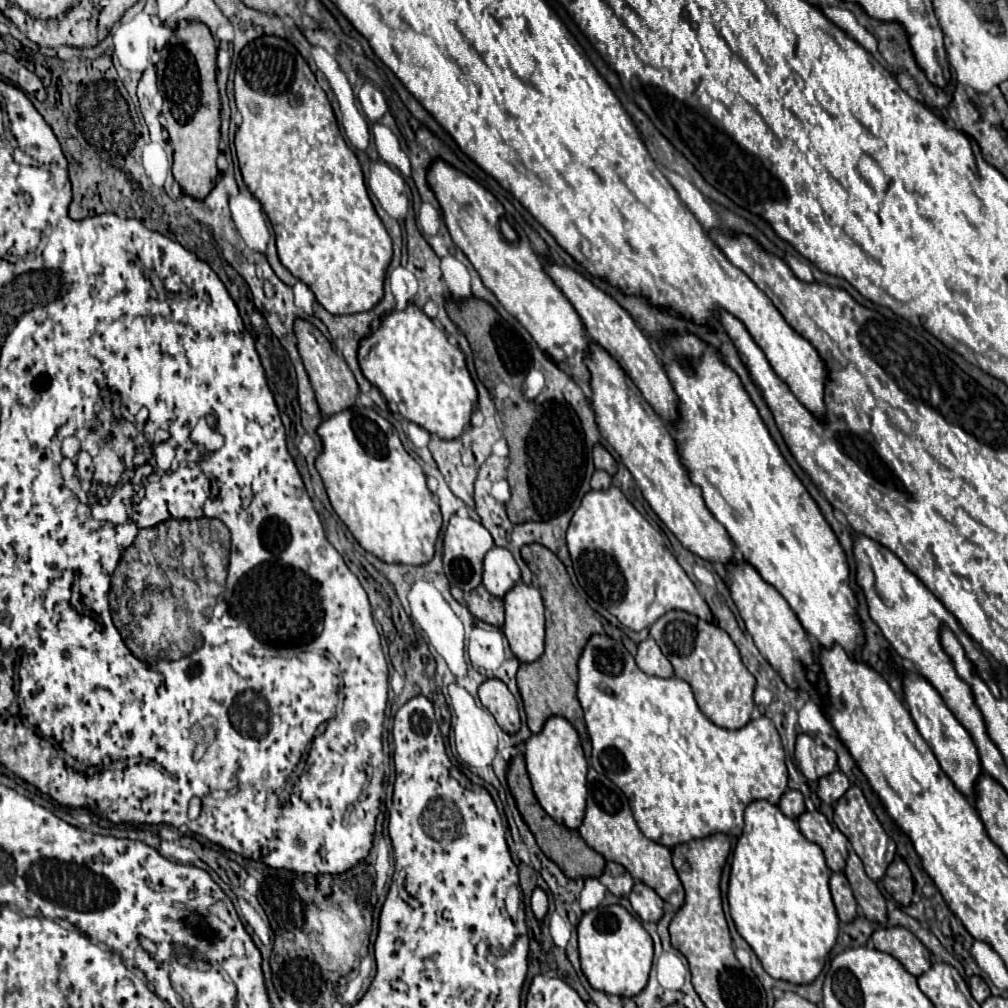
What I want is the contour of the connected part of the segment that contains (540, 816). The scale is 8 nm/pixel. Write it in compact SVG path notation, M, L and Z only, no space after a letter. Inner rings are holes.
M516 754L510 764L508 764L508 786L510 786L510 792L512 796L516 798L518 802L518 810L524 818L524 822L530 826L538 846L542 848L542 852L546 852L546 856L550 856L550 860L554 860L558 864L558 868L562 868L562 872L566 872L566 876L570 878L598 878L602 874L602 868L604 868L604 858L602 854L594 852L582 838L576 830L570 830L562 824L556 824L544 810L542 806L536 802L534 798L534 792L532 792L532 786L530 786L530 780L528 780L528 774L526 774L526 768L524 768L524 756L522 754Z

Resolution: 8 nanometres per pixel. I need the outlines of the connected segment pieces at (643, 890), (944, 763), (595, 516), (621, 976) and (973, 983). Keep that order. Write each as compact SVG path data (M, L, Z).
M636 882L628 896L634 912L648 922L658 922L662 916L662 898L644 882Z
M908 674L904 680L904 702L916 722L918 732L932 748L934 756L938 758L942 770L948 774L948 778L954 782L954 786L970 800L976 802L976 782L982 774L978 750L970 738L970 734L960 726L960 722L954 718L954 714L946 708L940 694L920 676Z
M620 488L590 490L582 498L568 526L566 544L580 586L630 630L648 628L670 610L684 610L702 620L712 620L708 604L664 546L662 534L624 498Z
M598 906L584 912L578 922L578 946L582 972L594 990L616 996L636 996L646 986L654 954L652 938L624 906Z
M972 976L970 982L968 982L968 986L970 986L970 992L972 992L974 1000L980 1002L980 1004L990 996L990 988L986 986L986 982L980 976Z

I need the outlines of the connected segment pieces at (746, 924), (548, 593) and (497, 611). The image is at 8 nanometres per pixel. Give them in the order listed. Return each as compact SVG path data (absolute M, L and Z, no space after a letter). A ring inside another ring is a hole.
M754 800L752 804L748 804L746 812L744 812L744 830L736 842L736 848L732 852L732 868L730 868L730 880L728 880L728 906L730 906L730 916L736 924L736 930L738 934L750 944L750 948L754 950L754 954L758 956L758 960L762 962L764 970L772 976L772 978L778 978L778 980L786 980L786 982L792 982L792 984L810 984L824 968L824 962L826 962L826 956L830 952L830 948L834 946L836 938L838 938L838 916L836 916L836 908L834 908L834 902L832 902L832 896L830 896L830 888L828 888L828 878L830 878L830 868L826 866L824 862L824 854L820 850L818 844L810 842L798 828L796 820L784 816L780 812L780 808L776 804L770 804L768 800Z
M526 544L522 546L522 558L532 570L536 584L540 588L540 594L544 598L544 608L546 608L546 648L544 654L530 662L530 664L520 664L518 668L518 690L524 702L526 710L526 722L528 728L538 734L542 730L542 724L550 716L562 716L566 718L584 738L584 718L582 718L582 708L576 698L576 662L582 654L582 648L586 640L600 632L606 634L608 630L602 624L602 616L594 612L584 598L578 596L574 590L570 576L566 574L564 564L542 544Z
M480 584L474 588L474 592L468 594L464 600L468 610L482 622L488 622L492 626L502 626L504 624L504 602L498 596L488 594L488 590Z

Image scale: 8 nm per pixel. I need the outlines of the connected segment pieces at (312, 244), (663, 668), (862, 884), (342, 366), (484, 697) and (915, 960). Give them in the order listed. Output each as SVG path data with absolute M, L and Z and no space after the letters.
M260 36L256 40L252 40L250 44L246 44L238 56L236 62L236 80L234 80L234 98L236 98L236 106L242 114L242 124L240 130L236 132L236 154L238 154L238 164L240 164L240 172L242 178L248 186L248 190L260 200L274 236L276 236L276 248L278 248L278 256L282 260L282 264L292 272L294 278L302 280L316 296L316 300L330 312L330 314L356 314L356 312L366 312L370 310L382 296L384 296L384 272L392 260L392 240L382 224L382 220L378 218L368 190L364 186L364 176L362 176L362 168L360 162L356 158L356 154L348 148L348 144L344 142L338 122L334 118L332 106L324 94L324 90L320 88L320 84L316 82L314 74L310 74L310 66L306 64L306 60L302 58L302 54L284 38L278 36Z
M646 638L644 642L638 644L638 654L636 654L636 664L640 666L642 672L650 676L662 676L668 678L672 676L672 664L670 660L662 654L654 638Z
M850 850L850 854L848 854L844 874L850 880L854 898L858 902L862 914L876 924L884 924L886 922L886 900L884 900L882 892L878 890L878 886L866 876L864 866L854 850Z
M298 318L294 322L294 334L298 338L298 352L302 356L302 362L304 362L304 368L308 372L308 378L312 382L312 388L316 392L316 402L320 406L320 410L326 414L326 416L332 416L336 412L342 412L346 408L350 408L354 402L356 402L356 396L358 396L358 384L354 380L354 374L350 372L348 364L344 362L342 356L338 356L334 350L332 350L332 344L308 322L308 320L302 320Z
M494 678L484 680L478 688L478 696L484 708L496 718L502 730L506 730L508 734L518 732L520 728L518 704L510 694L510 690L506 688L506 684L502 684L502 680L494 680Z
M902 926L878 928L878 930L874 930L870 940L878 950L888 952L896 960L900 960L900 964L912 976L920 976L932 964L932 956L926 950L926 946L910 930L906 930Z

